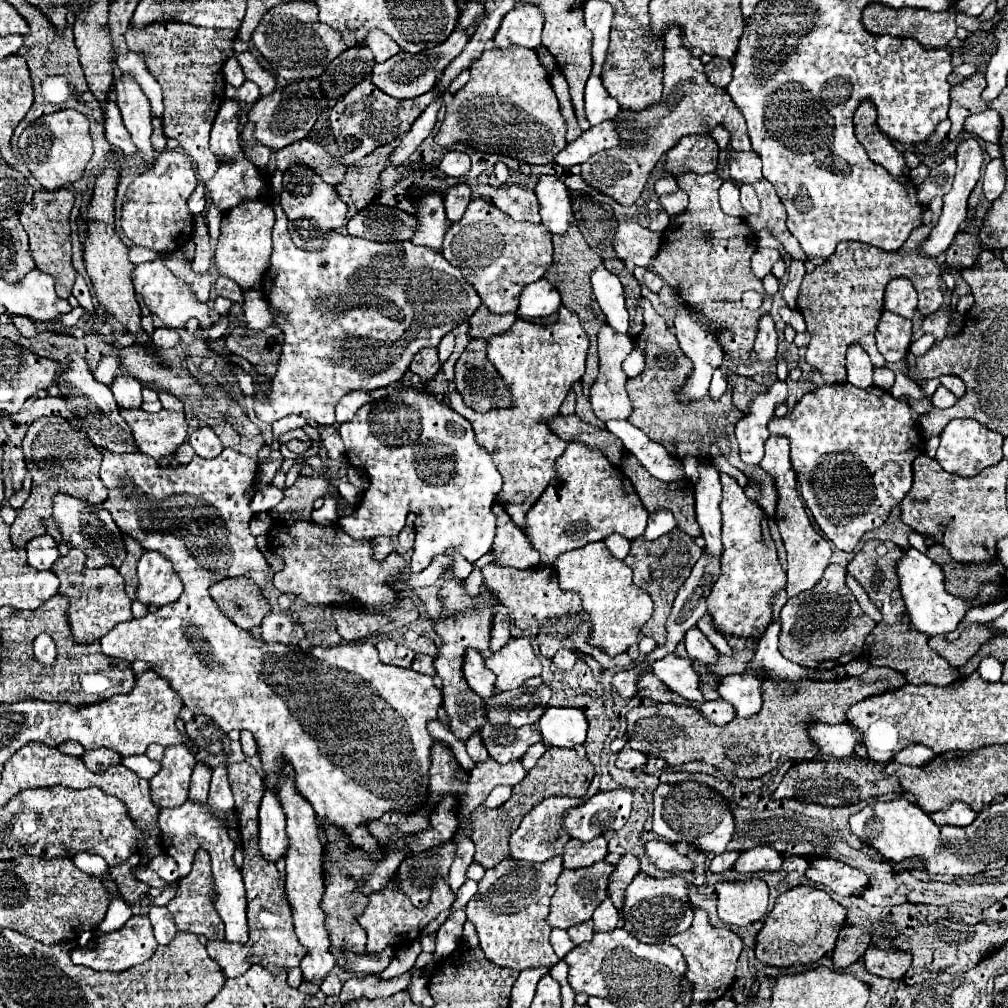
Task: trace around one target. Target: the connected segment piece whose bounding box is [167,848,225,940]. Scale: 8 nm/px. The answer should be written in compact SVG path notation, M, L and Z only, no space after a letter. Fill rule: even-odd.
M197 850L195 852L195 860L193 860L193 868L191 872L181 878L179 888L175 898L167 904L167 910L173 914L177 930L185 930L185 932L193 932L193 934L203 934L209 940L225 940L223 932L223 920L217 914L215 906L211 904L211 892L215 892L215 884L211 884L211 862L209 862L209 854L207 850Z

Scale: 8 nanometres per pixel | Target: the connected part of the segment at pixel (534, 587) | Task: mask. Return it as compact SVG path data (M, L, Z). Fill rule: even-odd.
M487 564L483 566L481 572L485 586L497 592L501 604L509 610L513 622L521 630L527 630L529 636L537 640L539 650L545 658L553 658L559 648L571 648L571 650L581 650L583 654L591 654L603 668L625 668L631 664L631 658L627 654L619 654L611 658L607 656L607 652L603 652L603 648L589 644L591 618L583 612L579 594L559 588L555 568L533 566L533 568L517 570L499 564Z

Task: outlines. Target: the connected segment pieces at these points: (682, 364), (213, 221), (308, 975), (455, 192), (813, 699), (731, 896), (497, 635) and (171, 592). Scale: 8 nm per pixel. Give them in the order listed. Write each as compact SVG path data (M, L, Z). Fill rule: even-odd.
M641 298L639 304L645 316L645 326L639 338L645 340L647 344L645 346L647 364L641 376L627 380L627 394L633 404L633 412L627 420L639 430L643 430L651 440L665 446L667 452L671 452L671 456L679 460L683 460L687 454L693 454L697 460L709 460L709 446L717 444L721 456L725 456L729 464L743 470L745 476L759 486L759 504L769 516L773 516L775 504L779 498L775 492L775 482L771 480L771 476L761 472L759 464L749 466L749 464L743 464L743 460L739 458L739 444L735 440L735 424L743 418L743 412L733 404L731 388L727 388L727 392L719 400L711 400L707 394L697 402L679 402L675 392L679 392L681 386L685 384L687 376L691 374L693 364L683 354L677 338L671 334L665 320L655 312L651 302L647 298Z
M210 204L207 207L205 216L207 216L207 226L209 226L211 238L217 238L217 236L219 236L219 222L221 222L221 216L223 216L221 208L217 208L215 204Z
M287 764L283 766L281 778L283 784L279 788L279 800L283 804L283 812L287 816L287 834L289 834L289 852L287 852L287 878L285 878L285 890L287 890L287 900L291 904L293 912L293 924L297 938L301 946L307 950L305 958L301 960L301 970L303 970L303 980L315 980L315 978L325 978L329 970L337 964L335 956L331 956L331 942L327 936L325 928L325 916L321 910L321 898L323 898L323 888L325 888L325 876L323 876L323 844L319 838L319 826L315 812L311 804L297 794L295 782L293 782L293 768Z
M465 182L451 186L445 194L445 210L449 222L457 222L467 210L469 202L471 202L471 188Z
M869 666L869 670L859 678L847 676L845 680L837 682L803 680L803 684L791 696L783 694L783 682L775 684L773 680L763 680L763 708L751 718L733 718L725 726L715 726L691 706L637 706L627 714L627 738L631 748L663 758L669 766L703 760L723 772L733 772L739 778L761 778L787 760L803 762L817 756L817 748L813 746L805 728L807 720L825 724L847 722L845 710L855 702L883 690L901 688L905 684L903 674L877 666Z
M761 878L719 882L717 884L719 918L735 926L753 924L765 916L767 896L769 888Z
M497 612L495 614L495 620L493 620L493 636L491 636L491 650L497 652L499 648L505 646L505 642L509 642L511 634L509 634L509 616L503 614L503 612Z
M145 552L141 556L137 576L137 600L145 604L165 606L175 602L183 592L183 582L179 582L171 562L159 552Z

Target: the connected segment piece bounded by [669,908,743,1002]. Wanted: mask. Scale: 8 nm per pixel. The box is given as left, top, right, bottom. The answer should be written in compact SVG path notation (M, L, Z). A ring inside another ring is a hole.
M697 908L695 918L689 930L683 934L671 936L669 942L677 946L683 952L683 958L687 962L687 978L693 984L693 1000L697 1002L713 1002L721 998L735 982L735 964L741 954L743 942L737 934L733 934L729 928L715 928L709 924L709 916L705 910Z

